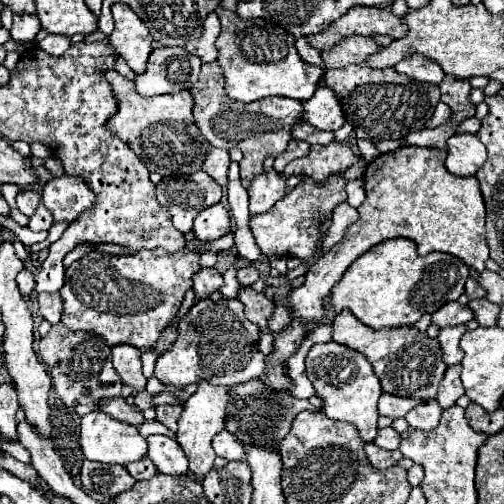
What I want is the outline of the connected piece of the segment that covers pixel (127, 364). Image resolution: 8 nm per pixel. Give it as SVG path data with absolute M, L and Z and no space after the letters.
M118 344L118 348L112 348L112 364L116 374L122 378L122 384L142 392L146 390L146 376L142 374L140 364L142 352L138 348L130 348L128 344Z

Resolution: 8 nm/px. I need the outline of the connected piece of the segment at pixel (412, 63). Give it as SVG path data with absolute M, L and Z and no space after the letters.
M414 54L402 62L398 62L394 66L400 74L406 74L414 80L420 80L420 82L430 82L430 84L440 84L442 78L444 78L444 72L440 68L440 64L436 64L434 60L428 60L420 54Z

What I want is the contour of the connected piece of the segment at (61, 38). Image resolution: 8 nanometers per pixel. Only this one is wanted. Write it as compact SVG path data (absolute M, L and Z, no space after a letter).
M48 34L42 42L40 48L46 50L52 56L62 56L70 48L70 38L64 34Z

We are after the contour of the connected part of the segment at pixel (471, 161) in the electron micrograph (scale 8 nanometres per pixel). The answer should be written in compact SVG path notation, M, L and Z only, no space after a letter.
M474 134L452 136L448 140L446 168L454 176L474 176L486 162L486 146Z

